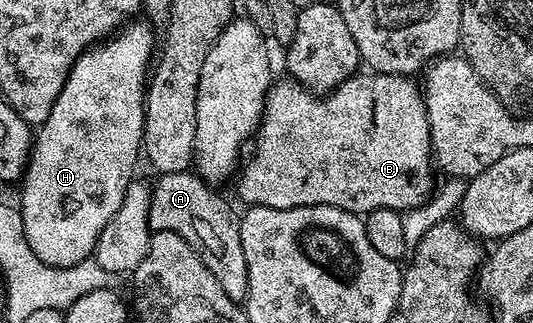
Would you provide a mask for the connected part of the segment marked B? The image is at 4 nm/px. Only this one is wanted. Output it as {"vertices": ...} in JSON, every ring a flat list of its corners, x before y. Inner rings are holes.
{"vertices":[[385,72,374,74,356,74,347,80,342,80,336,88,332,88,322,98,316,98,306,89,300,88,298,84,290,79,283,78,283,81,272,83,270,92,267,93,267,103,263,105,263,119,259,121,258,129,253,137,255,143,255,156,251,156,242,165,238,173,239,181,235,188,239,196,244,200,244,205,273,206,274,208,300,208,301,206,313,206,324,204,334,208,343,208,346,212,366,214,374,208,388,208,397,210,404,214,410,213,410,208,419,208,431,196,431,187,435,184,435,176,431,173,433,169,431,146,431,122,427,119,427,101,423,99,423,93,418,83,414,84,411,76,388,76]]}

